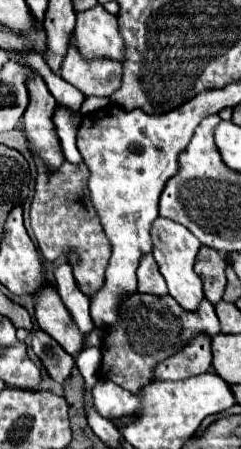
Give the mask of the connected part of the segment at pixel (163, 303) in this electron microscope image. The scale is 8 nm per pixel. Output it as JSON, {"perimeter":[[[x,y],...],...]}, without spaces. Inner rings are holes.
{"perimeter":[[[144,255],[140,261],[138,291],[140,293],[130,295],[120,307],[120,317],[116,327],[104,329],[102,347],[100,347],[102,363],[98,371],[100,379],[110,379],[134,395],[140,395],[140,391],[148,383],[156,381],[154,367],[162,359],[190,345],[198,335],[214,337],[216,333],[220,333],[220,323],[214,313],[214,307],[206,299],[200,303],[200,309],[196,313],[188,313],[170,295],[166,295],[166,283],[152,255]],[[142,293],[148,293],[148,295],[142,295]]]}

